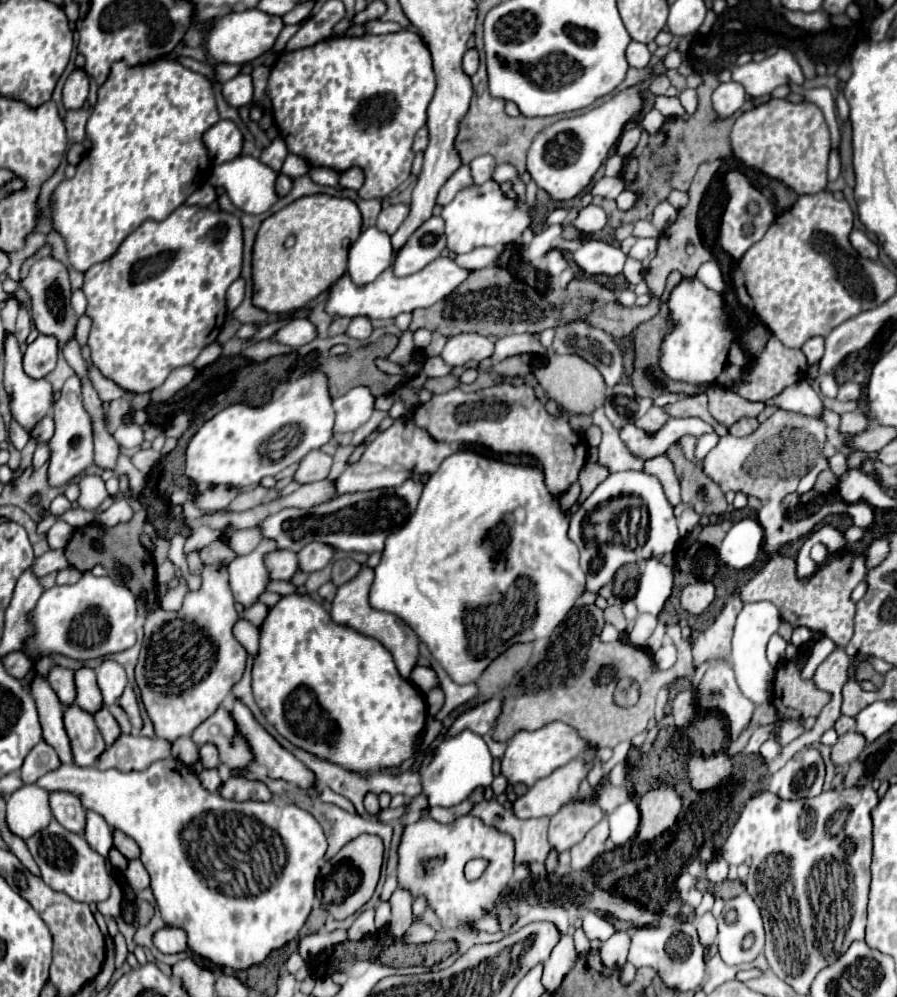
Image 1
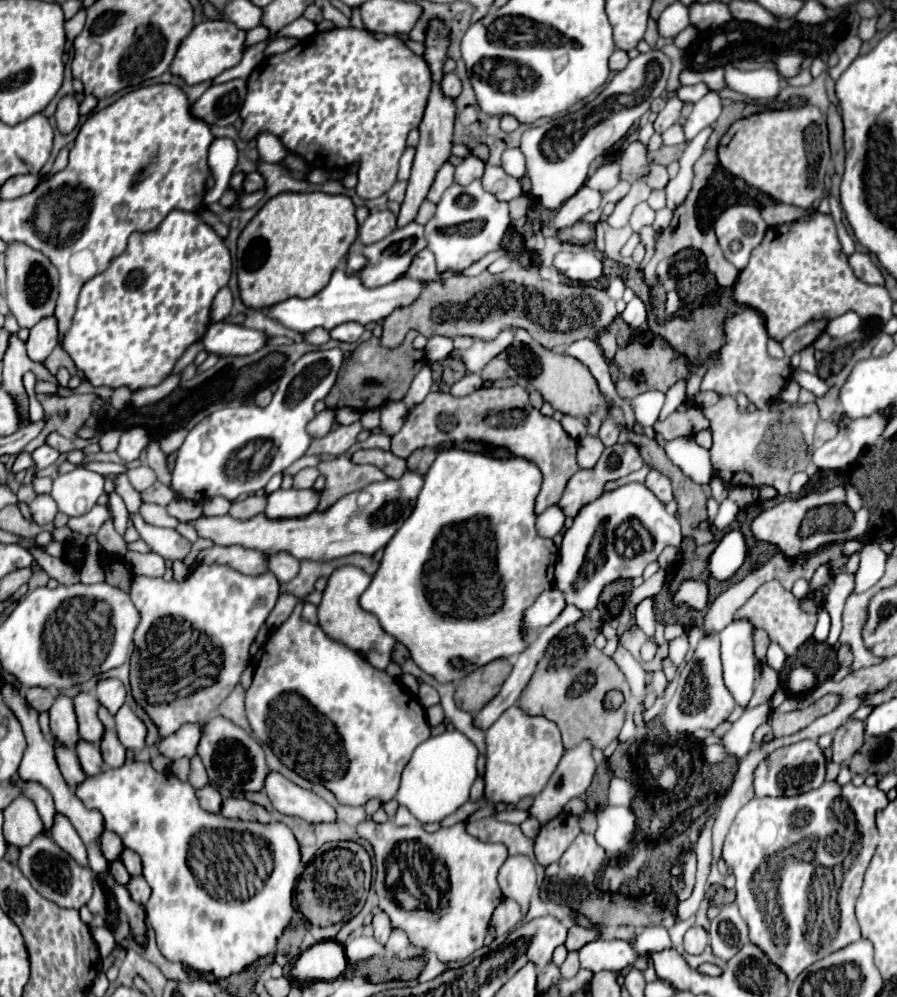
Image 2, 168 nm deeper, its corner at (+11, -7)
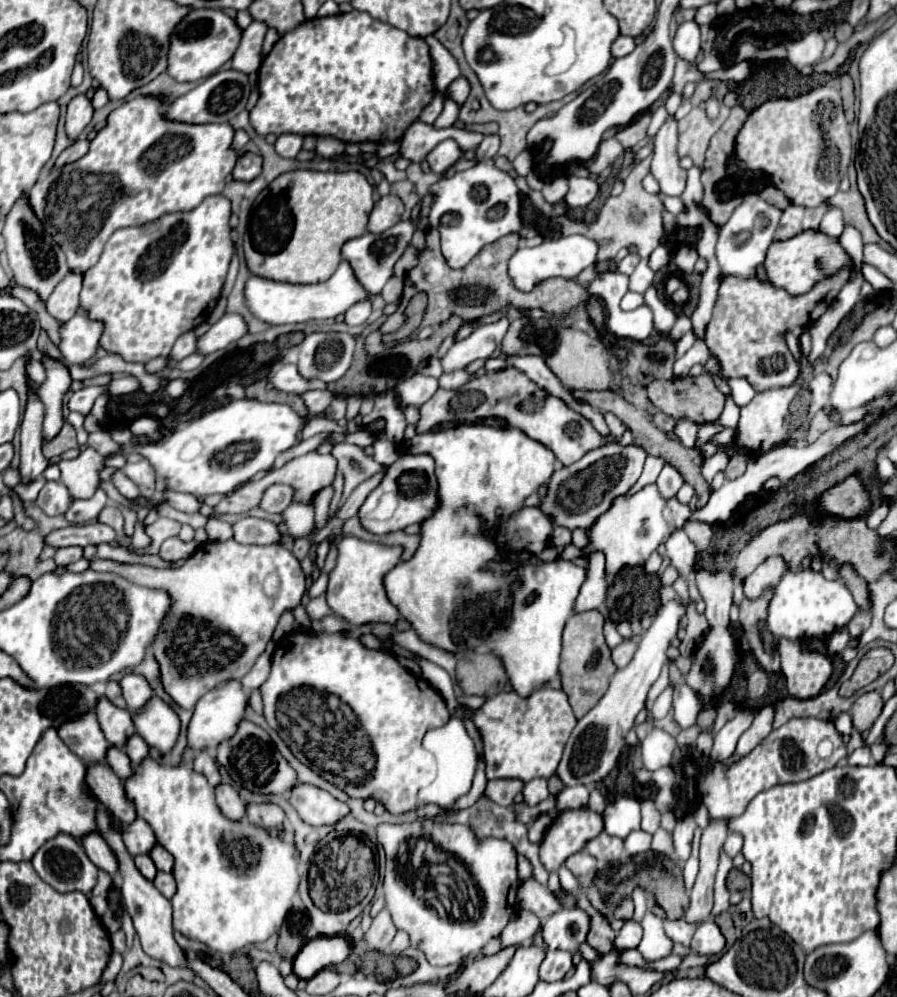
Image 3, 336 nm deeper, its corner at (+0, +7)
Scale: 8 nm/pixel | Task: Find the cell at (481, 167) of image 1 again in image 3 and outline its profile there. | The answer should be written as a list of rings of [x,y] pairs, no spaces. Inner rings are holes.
[[[487,135],[481,145],[477,147],[477,159],[479,161],[485,161],[485,159],[491,159],[497,155],[497,149],[499,149],[499,135]]]

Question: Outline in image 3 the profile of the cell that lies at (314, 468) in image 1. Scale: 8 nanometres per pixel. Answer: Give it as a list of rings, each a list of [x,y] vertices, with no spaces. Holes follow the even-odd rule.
[[[311,451],[297,459],[291,459],[281,469],[271,469],[277,483],[293,489],[293,503],[309,503],[323,489],[329,487],[337,473],[337,459],[333,455],[321,455]]]

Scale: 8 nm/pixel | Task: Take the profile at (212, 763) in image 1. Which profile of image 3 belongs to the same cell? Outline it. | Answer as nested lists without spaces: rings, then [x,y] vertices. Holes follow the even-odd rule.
[[[203,749],[197,757],[195,757],[195,763],[193,763],[193,769],[197,773],[203,773],[209,781],[211,787],[217,787],[221,783],[221,775],[219,775],[219,769],[215,765],[215,759],[207,753],[207,749]]]

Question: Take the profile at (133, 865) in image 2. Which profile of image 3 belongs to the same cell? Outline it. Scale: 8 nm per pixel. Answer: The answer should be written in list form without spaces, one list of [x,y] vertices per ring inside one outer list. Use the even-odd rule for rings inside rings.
[[[155,845],[155,849],[149,855],[155,861],[155,865],[157,865],[159,871],[165,871],[165,873],[171,873],[173,871],[173,855],[167,853],[161,845]]]

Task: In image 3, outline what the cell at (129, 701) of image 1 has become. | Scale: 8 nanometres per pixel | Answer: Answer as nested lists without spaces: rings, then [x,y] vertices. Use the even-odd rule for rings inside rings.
[[[153,697],[151,705],[147,705],[139,717],[133,717],[133,721],[135,731],[149,743],[149,747],[157,749],[163,755],[175,747],[181,731],[181,721],[177,713],[159,697]]]

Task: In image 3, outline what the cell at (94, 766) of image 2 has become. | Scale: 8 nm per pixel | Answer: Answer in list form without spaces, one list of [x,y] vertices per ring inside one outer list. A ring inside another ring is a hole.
[[[109,747],[109,751],[107,751],[107,765],[115,771],[115,775],[117,775],[121,781],[129,779],[129,777],[135,773],[135,769],[133,769],[133,765],[131,765],[131,759],[127,757],[127,753],[125,753],[123,749]]]

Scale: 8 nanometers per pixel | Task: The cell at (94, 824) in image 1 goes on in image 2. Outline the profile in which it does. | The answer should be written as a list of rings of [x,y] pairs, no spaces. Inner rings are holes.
[[[102,831],[102,835],[100,835],[100,849],[102,849],[102,855],[108,861],[112,861],[112,859],[120,857],[120,851],[124,849],[124,845],[120,843],[118,835],[112,835],[112,831]]]

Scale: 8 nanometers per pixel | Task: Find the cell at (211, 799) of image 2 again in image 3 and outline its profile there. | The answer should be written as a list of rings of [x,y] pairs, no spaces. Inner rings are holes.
[[[221,783],[217,789],[215,789],[215,795],[217,795],[217,807],[221,809],[221,813],[231,819],[231,821],[239,821],[243,819],[245,815],[245,803],[241,801],[239,793],[227,785],[227,783]]]

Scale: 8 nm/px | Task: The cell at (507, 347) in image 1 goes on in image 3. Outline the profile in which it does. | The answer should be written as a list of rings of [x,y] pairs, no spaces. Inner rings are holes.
[[[503,317],[491,325],[477,327],[469,337],[457,341],[445,357],[441,357],[443,373],[453,373],[457,369],[465,369],[475,359],[487,359],[495,347],[501,343],[503,335],[507,333],[509,321]]]

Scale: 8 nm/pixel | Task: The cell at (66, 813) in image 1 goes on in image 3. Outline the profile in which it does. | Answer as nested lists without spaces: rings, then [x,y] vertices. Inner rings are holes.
[[[91,833],[91,837],[83,837],[83,847],[87,857],[105,873],[109,873],[111,877],[115,877],[119,873],[119,861],[117,855],[111,851],[111,847],[107,845],[107,841],[103,837],[95,837],[95,833]]]

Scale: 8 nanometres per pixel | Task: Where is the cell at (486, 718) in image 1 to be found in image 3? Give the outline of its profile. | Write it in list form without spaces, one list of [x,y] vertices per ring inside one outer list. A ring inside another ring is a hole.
[[[573,543],[563,551],[563,559],[587,559],[587,577],[581,585],[575,611],[591,611],[599,609],[605,603],[605,591],[607,591],[607,573],[605,573],[605,553],[603,551],[591,551],[585,553],[583,549],[577,549]]]

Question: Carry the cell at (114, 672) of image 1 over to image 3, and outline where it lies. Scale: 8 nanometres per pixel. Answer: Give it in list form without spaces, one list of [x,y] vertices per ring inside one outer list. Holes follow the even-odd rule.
[[[129,673],[121,679],[121,689],[123,689],[123,697],[127,701],[127,709],[133,715],[137,715],[145,707],[145,703],[155,695],[151,685],[147,683],[147,679],[141,675],[133,675],[133,673]]]

